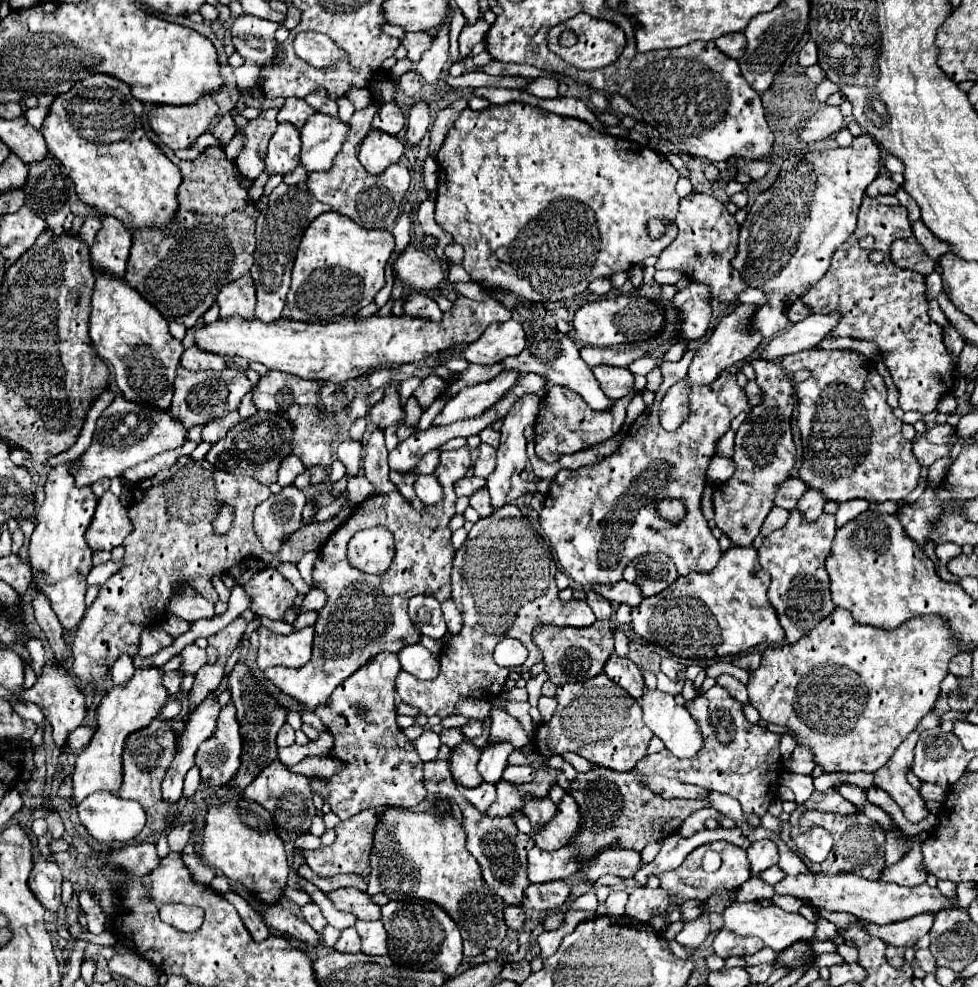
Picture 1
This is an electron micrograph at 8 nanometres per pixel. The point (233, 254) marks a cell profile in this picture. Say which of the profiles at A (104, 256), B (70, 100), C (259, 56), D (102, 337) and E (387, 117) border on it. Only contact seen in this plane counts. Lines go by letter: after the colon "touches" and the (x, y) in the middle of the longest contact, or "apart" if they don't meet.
A: touches (129, 253)
B: touches (176, 207)
C: apart
D: touches (145, 299)
E: apart

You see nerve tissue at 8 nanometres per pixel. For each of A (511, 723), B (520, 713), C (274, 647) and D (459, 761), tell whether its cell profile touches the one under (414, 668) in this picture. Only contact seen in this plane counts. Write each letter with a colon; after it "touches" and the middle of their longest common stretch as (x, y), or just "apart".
A: apart
B: apart
C: apart
D: apart

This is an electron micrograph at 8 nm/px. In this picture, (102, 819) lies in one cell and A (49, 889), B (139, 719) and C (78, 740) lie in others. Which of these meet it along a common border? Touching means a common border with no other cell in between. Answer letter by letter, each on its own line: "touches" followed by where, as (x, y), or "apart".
A: apart
B: touches (96, 791)
C: apart

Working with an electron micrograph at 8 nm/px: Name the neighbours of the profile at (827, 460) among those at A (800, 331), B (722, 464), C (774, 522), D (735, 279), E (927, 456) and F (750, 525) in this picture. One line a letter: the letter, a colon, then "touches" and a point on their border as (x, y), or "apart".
A: touches (797, 352)
B: apart
C: apart
D: apart
E: touches (914, 455)
F: touches (783, 368)

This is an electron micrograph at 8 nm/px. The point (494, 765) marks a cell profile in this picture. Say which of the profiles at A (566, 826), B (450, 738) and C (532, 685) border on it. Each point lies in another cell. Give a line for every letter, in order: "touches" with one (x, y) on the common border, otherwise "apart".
A: apart
B: apart
C: apart

